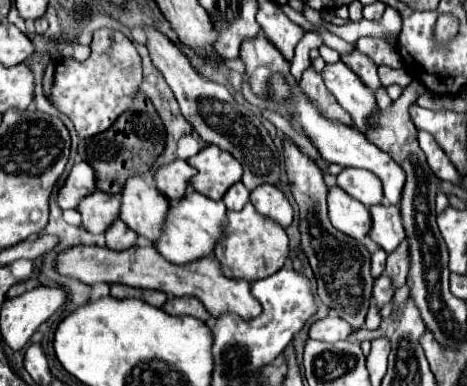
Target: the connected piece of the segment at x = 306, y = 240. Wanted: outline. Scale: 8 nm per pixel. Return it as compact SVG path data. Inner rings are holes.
M282 142L284 146L284 168L290 182L292 196L300 210L300 248L308 256L308 262L312 266L312 272L318 282L318 296L328 306L340 312L340 318L344 318L354 330L362 328L370 296L372 296L372 276L370 276L370 252L366 246L358 246L358 242L340 230L336 230L328 220L328 186L324 182L322 170L310 160L306 154L300 152L300 148L292 142Z

